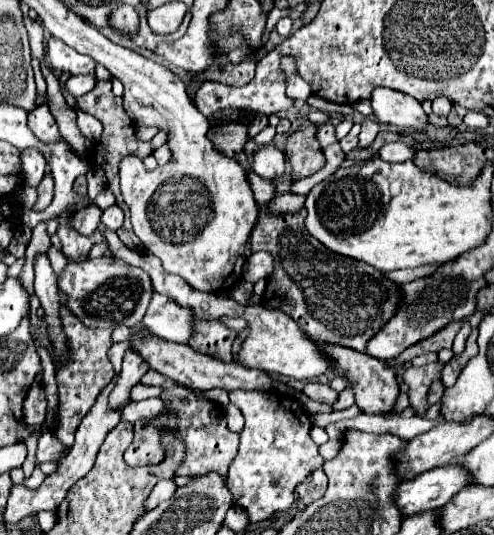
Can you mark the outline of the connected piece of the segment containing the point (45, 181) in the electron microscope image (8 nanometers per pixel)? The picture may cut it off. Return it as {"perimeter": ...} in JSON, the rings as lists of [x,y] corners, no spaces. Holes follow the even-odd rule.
{"perimeter":[[[51,174],[44,176],[44,178],[42,179],[42,181],[40,182],[37,188],[37,191],[38,191],[38,200],[34,207],[34,210],[43,211],[51,204],[54,196],[54,181]],[[41,200],[45,200],[45,201],[41,201]]]}

